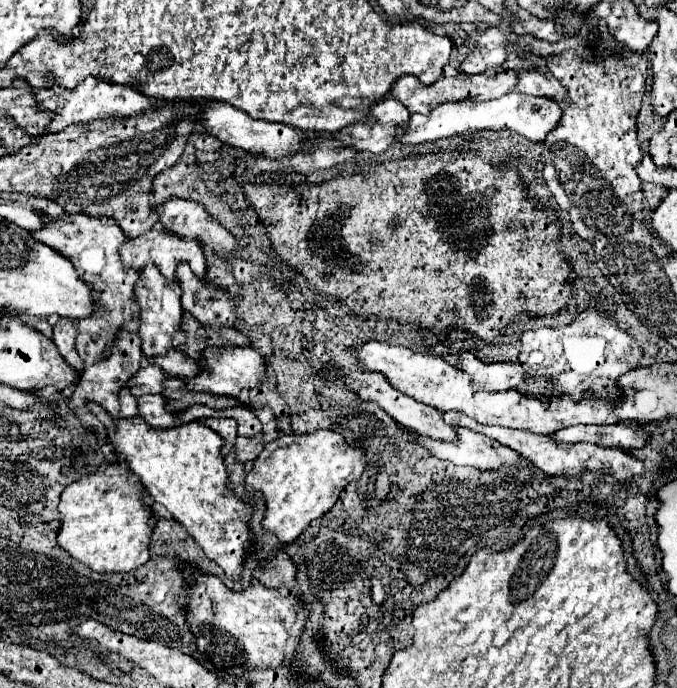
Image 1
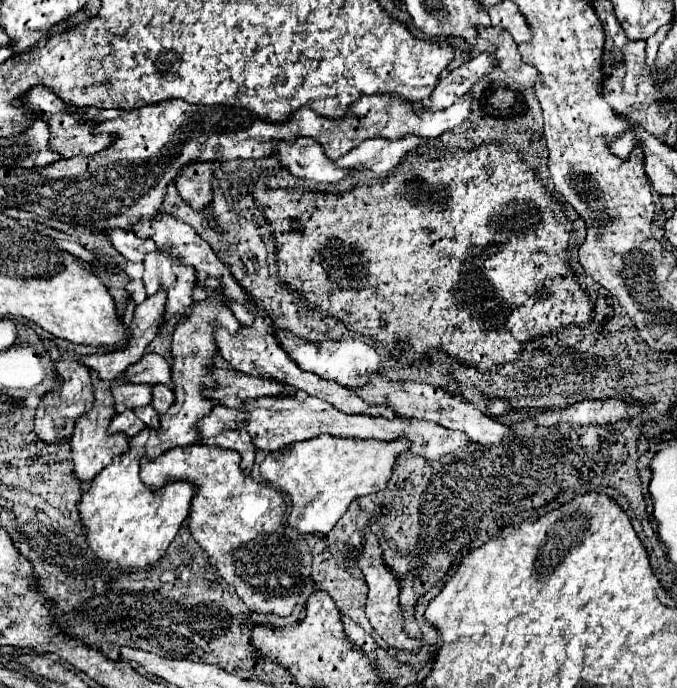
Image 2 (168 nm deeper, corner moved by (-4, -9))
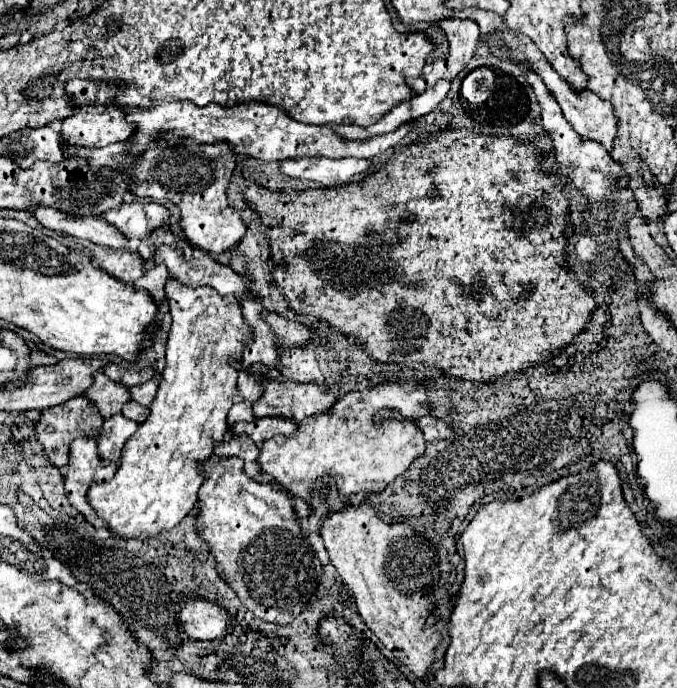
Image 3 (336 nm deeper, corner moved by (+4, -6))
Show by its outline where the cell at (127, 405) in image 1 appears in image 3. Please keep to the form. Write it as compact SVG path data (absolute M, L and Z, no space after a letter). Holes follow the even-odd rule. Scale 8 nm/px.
M124 415L108 417L98 435L98 453L102 455L102 459L112 459L118 463L126 439L130 439L130 435L134 435L136 429L138 423L126 419Z

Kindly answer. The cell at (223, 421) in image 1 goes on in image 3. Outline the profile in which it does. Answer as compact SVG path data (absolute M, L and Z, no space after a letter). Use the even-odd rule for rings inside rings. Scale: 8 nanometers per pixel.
M240 433L240 435L228 435L224 441L220 441L214 447L214 455L218 457L240 457L244 461L244 473L248 477L254 477L260 473L260 467L256 463L258 459L258 447L252 443L250 435Z

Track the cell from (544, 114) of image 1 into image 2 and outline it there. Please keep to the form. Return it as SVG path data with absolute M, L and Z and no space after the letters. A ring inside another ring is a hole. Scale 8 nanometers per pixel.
M404 136L400 140L384 140L384 138L372 138L362 144L358 144L350 154L342 156L334 162L334 166L350 170L350 172L364 172L372 170L376 174L386 174L398 166L398 158L406 152L418 148L418 146L438 146L438 138L418 138L418 136Z

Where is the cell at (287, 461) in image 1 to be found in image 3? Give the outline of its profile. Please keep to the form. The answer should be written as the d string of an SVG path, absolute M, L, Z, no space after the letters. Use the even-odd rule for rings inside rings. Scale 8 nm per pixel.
M386 383L386 385L378 385L374 389L364 389L364 391L350 391L346 393L342 399L338 399L338 403L334 403L334 407L326 413L318 413L312 415L308 419L304 419L298 425L298 431L294 435L278 435L270 441L264 441L262 449L260 449L260 457L258 457L258 465L264 473L268 473L270 477L276 479L276 483L288 491L290 495L294 495L296 499L302 501L310 501L312 497L312 489L314 483L322 477L328 479L328 483L336 485L338 495L340 497L348 497L352 493L378 493L382 489L386 489L388 483L392 483L398 475L402 475L402 471L406 471L410 467L410 463L424 451L426 441L422 431L414 425L414 421L422 415L430 413L430 405L428 405L428 395L426 389L422 385L414 385L414 383ZM378 409L398 409L402 413L402 417L406 421L394 421L394 419L386 419L386 421L374 421L374 415Z

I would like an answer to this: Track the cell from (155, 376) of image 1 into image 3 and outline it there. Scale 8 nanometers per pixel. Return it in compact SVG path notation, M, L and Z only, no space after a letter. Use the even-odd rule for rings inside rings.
M102 371L94 375L94 383L86 389L86 395L94 401L104 419L120 413L122 405L130 401L130 389L120 381L108 379Z

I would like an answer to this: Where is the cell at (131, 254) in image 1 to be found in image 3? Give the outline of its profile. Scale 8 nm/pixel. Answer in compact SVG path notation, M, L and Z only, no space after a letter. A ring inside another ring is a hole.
M38 207L34 211L36 219L54 231L60 231L64 235L72 235L78 239L88 239L92 243L110 247L114 251L126 251L126 237L104 219L94 217L72 217L60 211L54 211L52 207Z

